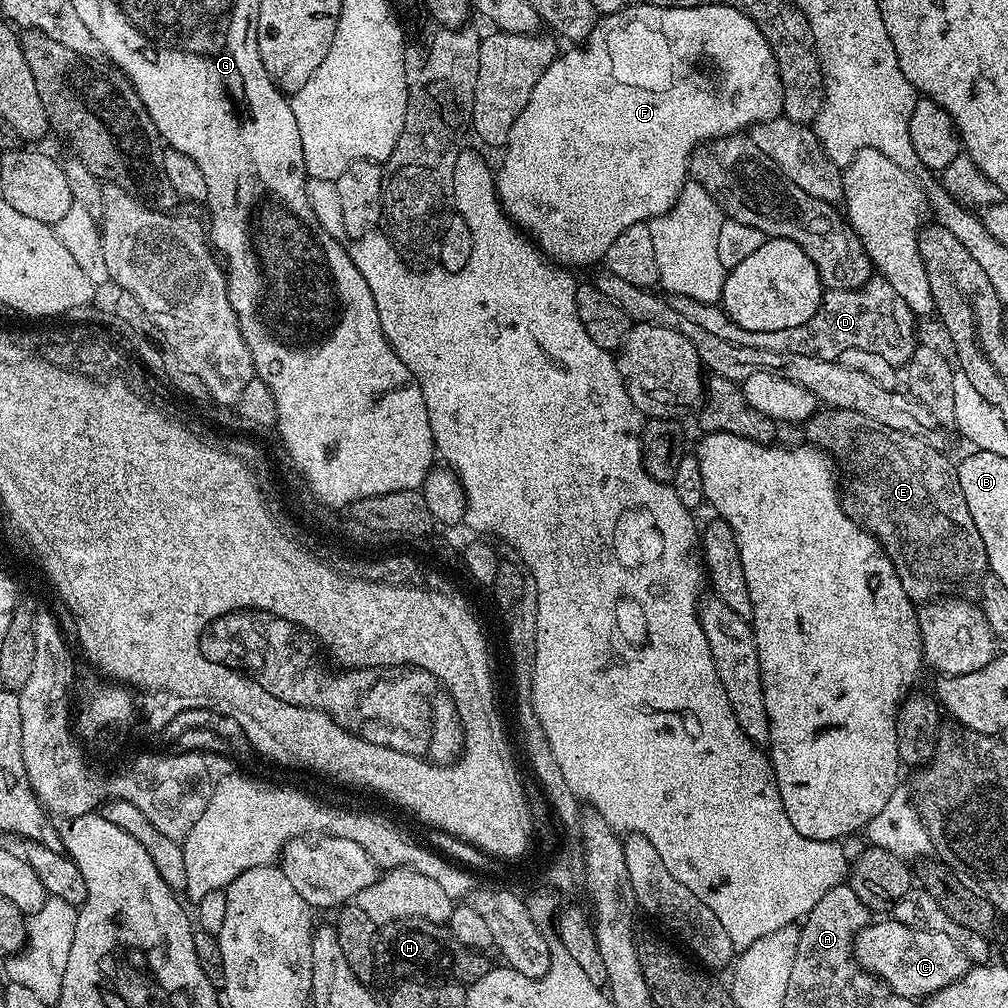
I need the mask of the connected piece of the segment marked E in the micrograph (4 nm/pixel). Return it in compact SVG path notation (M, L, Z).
M838 408L828 415L832 416L817 414L807 421L807 439L852 471L848 480L848 496L846 492L842 500L846 514L882 546L908 597L913 602L931 602L955 593L952 592L955 588L970 583L972 579L983 577L988 572L986 546L982 546L978 526L974 526L966 498L962 498L956 464L948 461L940 453L941 449L929 444L924 437L890 430L890 426L873 426L860 412Z

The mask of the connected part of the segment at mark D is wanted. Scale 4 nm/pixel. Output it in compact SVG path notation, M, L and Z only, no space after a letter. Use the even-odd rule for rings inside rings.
M873 278L863 288L825 291L814 318L810 318L810 322L802 322L802 326L790 326L790 330L742 330L724 313L719 303L700 304L697 300L685 296L675 297L671 306L678 310L678 314L690 318L690 322L698 322L702 330L714 334L717 338L731 344L778 350L778 354L810 354L810 358L839 360L842 350L870 350L874 354L882 354L886 362L904 366L918 347L911 309L905 307L894 286L890 286L890 282L883 278Z

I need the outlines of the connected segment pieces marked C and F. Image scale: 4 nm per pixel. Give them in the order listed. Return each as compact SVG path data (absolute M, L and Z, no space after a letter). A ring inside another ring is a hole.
M891 918L877 920L880 920L877 924L869 922L856 933L852 954L861 968L877 976L894 994L916 1002L961 980L968 973L970 961L954 938L930 930L914 930Z
M634 2L628 8L601 15L588 39L579 46L569 48L572 48L569 52L561 51L556 61L542 74L542 78L538 78L538 86L534 86L530 102L526 102L522 114L518 114L510 130L508 143L502 149L504 161L500 168L498 164L498 171L495 173L496 197L500 199L508 219L527 233L545 256L561 266L603 261L606 250L610 250L614 238L618 238L618 234L622 234L626 226L647 224L655 216L666 214L666 210L674 206L684 185L689 183L688 163L692 161L692 151L699 144L703 144L705 140L714 140L717 136L743 133L751 129L753 124L777 119L784 110L782 78L762 30L758 30L758 26L746 14L722 2L706 2L702 6L685 8L663 8L650 2Z

